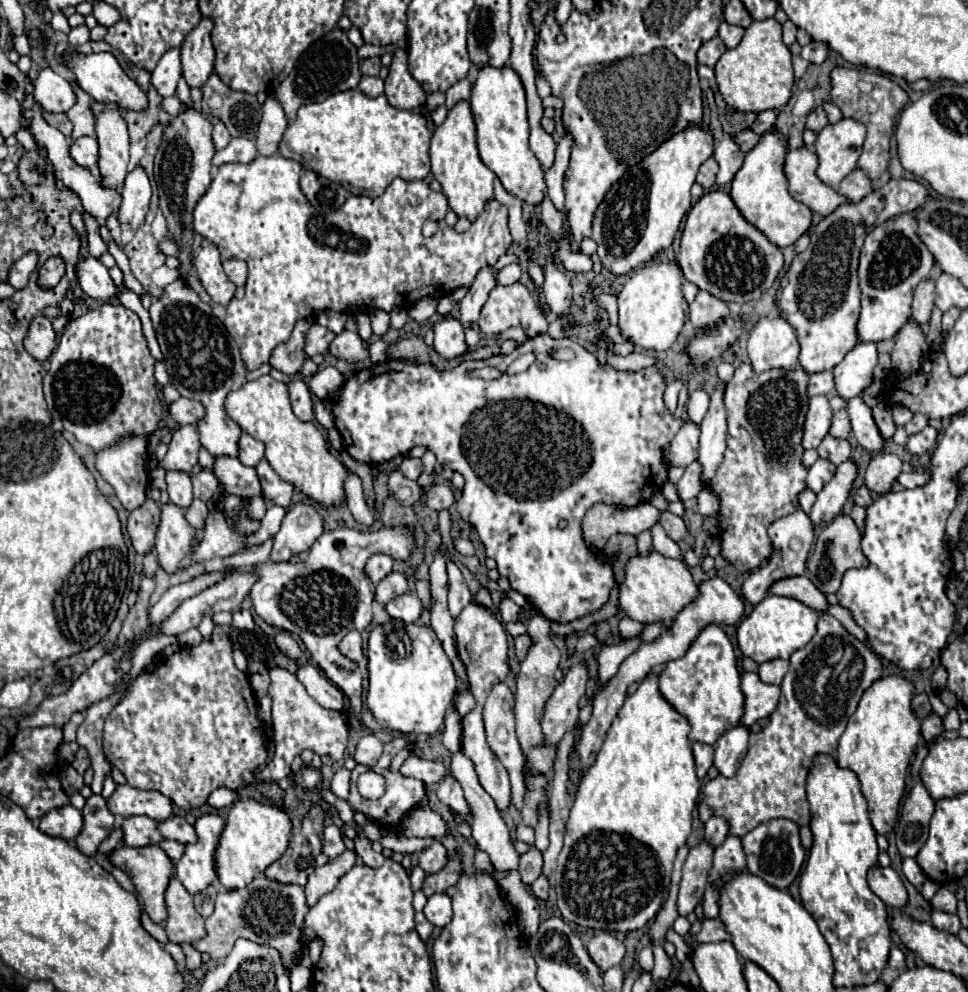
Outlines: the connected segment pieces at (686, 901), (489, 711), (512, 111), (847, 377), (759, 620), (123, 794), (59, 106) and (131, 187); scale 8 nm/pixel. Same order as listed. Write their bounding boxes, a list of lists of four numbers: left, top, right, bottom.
[[676,841,714,917],[484,683,524,809],[470,65,546,225],[834,343,878,401],[736,597,818,663],[108,785,173,821],[34,67,76,113],[118,167,152,231]]

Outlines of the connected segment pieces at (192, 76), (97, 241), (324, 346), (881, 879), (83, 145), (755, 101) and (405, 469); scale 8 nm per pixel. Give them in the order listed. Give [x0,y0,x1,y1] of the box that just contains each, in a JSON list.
[[182,19,214,87],[84,213,108,259],[304,323,334,357],[868,867,908,909],[70,137,98,167],[716,19,794,111],[398,457,422,481]]

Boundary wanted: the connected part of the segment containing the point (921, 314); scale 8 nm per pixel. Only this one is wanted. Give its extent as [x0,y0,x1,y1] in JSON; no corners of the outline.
[912,277,934,325]

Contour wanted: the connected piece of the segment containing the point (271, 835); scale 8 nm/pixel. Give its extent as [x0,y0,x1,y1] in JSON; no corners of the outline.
[216,799,290,889]

